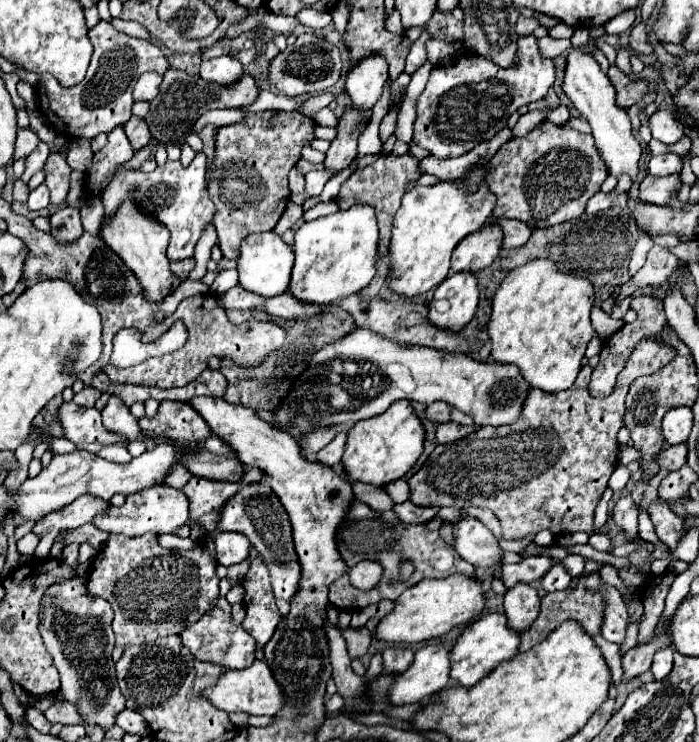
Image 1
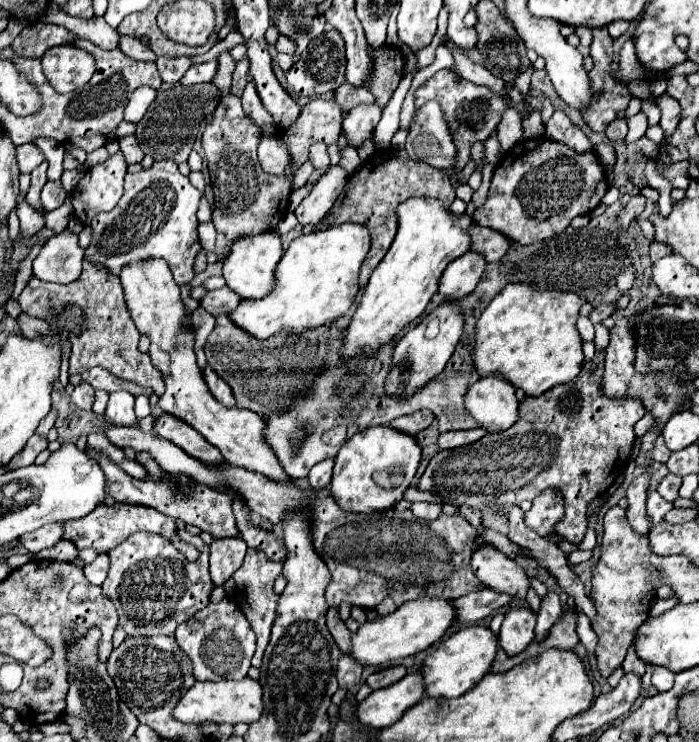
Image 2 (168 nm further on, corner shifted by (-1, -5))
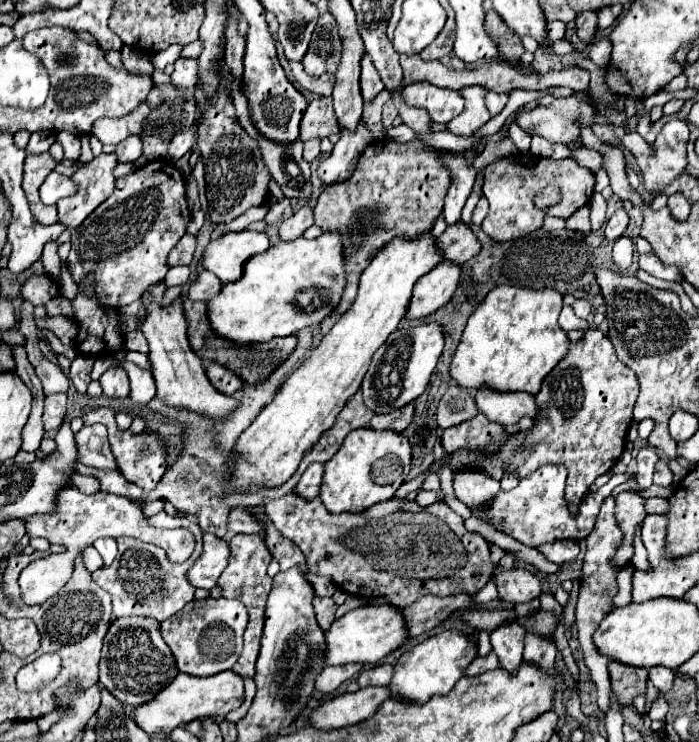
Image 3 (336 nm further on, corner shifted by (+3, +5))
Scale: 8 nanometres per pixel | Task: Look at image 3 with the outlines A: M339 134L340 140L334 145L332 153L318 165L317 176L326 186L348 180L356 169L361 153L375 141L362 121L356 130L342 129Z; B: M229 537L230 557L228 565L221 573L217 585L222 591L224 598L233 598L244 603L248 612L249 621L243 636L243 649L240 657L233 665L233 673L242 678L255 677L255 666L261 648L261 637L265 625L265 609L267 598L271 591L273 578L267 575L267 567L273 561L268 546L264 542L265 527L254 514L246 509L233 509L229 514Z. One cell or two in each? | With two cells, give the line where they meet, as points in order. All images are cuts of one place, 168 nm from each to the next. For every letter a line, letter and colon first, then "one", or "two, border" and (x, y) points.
A: one
B: two, border (262, 536), (259, 533), (236, 533), (229, 537)

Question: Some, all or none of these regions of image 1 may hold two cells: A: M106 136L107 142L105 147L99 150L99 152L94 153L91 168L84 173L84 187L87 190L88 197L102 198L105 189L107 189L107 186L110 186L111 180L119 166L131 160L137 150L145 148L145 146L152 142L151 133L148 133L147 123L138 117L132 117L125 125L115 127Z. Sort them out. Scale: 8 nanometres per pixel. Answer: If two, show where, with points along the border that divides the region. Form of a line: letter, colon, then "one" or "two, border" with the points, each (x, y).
A: two, border (123, 125), (122, 128), (126, 139), (135, 151)

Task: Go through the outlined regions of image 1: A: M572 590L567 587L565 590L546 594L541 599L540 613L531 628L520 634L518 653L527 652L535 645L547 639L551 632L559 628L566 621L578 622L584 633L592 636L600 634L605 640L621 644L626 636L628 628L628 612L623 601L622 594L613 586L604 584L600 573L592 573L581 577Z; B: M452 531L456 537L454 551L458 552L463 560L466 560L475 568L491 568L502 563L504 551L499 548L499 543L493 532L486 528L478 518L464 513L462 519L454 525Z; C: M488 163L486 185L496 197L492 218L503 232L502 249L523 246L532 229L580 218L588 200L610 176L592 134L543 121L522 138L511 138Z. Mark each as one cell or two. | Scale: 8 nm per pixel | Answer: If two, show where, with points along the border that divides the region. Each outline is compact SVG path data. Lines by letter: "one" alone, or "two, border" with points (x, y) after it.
A: two, border (604, 584), (598, 590), (604, 601), (604, 610), (599, 628), (600, 633)
B: one
C: two, border (495, 220), (502, 217), (519, 219), (531, 229)

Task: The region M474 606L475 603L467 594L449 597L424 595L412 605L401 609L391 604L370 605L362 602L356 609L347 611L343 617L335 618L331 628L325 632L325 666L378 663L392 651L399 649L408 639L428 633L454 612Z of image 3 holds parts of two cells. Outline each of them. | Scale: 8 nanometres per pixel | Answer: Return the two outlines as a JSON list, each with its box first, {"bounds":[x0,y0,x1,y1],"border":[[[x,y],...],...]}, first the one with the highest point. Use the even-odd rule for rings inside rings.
[{"bounds":[401,594,476,638],"border":[[[467,594],[449,597],[424,595],[412,605],[401,608],[405,619],[405,628],[409,638],[428,633],[443,623],[450,615],[459,610],[476,606]]]},{"bounds":[325,602,408,666],"border":[[[362,602],[343,617],[335,618],[331,628],[325,632],[325,666],[378,663],[408,639],[405,619],[399,607]]]}]

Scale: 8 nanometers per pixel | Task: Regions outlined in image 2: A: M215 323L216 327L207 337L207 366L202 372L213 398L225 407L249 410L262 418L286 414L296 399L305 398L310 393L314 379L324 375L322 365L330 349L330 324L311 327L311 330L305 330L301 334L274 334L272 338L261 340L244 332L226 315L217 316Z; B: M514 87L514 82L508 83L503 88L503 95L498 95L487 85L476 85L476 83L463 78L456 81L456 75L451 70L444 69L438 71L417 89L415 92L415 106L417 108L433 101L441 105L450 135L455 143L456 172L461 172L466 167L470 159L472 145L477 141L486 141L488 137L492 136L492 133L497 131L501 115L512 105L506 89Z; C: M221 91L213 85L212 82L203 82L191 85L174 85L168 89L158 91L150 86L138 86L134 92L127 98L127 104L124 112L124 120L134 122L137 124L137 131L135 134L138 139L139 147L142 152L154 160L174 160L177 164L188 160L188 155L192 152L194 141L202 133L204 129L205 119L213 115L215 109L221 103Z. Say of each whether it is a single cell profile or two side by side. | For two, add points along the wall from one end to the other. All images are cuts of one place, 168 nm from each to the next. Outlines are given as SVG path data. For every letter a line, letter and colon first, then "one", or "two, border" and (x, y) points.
A: two, border (207, 366), (230, 387), (235, 407)
B: one
C: two, border (158, 91), (147, 107), (137, 123)

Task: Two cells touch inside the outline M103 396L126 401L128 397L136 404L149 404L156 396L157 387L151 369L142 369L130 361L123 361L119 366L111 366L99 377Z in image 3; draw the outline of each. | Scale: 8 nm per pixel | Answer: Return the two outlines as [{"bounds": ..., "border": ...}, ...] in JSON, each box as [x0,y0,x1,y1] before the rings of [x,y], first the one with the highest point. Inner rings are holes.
[{"bounds":[120,361,157,404],"border":[[[130,361],[120,363],[127,371],[131,387],[130,400],[136,404],[149,404],[156,396],[157,387],[151,369],[142,369]]]},{"bounds":[99,366,131,401],"border":[[[111,366],[99,377],[102,385],[103,396],[126,401],[130,396],[131,387],[129,376],[124,367]]]}]

